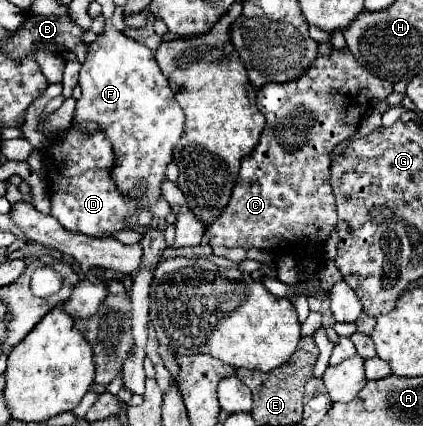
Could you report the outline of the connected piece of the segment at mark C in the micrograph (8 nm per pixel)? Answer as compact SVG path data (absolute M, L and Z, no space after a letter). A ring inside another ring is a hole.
M332 50L332 56L318 56L314 68L290 84L266 84L258 90L258 110L266 116L266 128L252 154L244 156L232 196L222 214L208 228L210 246L242 246L262 248L274 254L296 254L298 262L319 263L324 240L336 224L336 198L330 186L330 152L336 144L356 132L360 120L370 108L372 98L384 100L392 92L392 84L378 80L354 56Z

